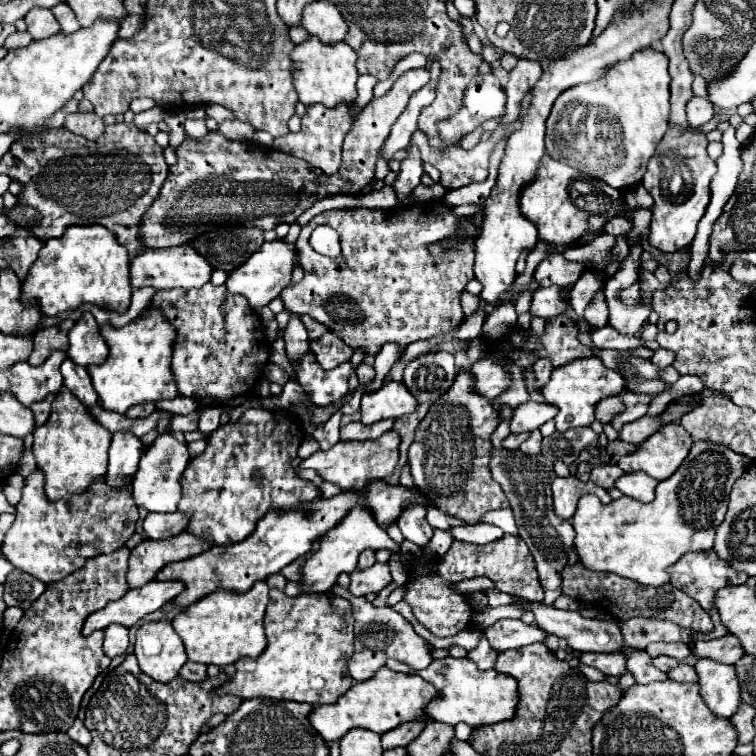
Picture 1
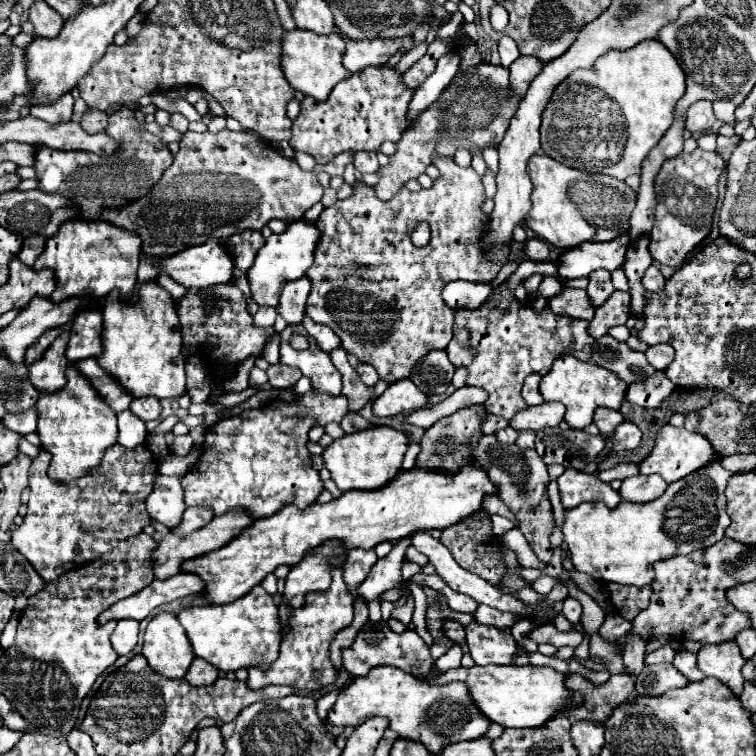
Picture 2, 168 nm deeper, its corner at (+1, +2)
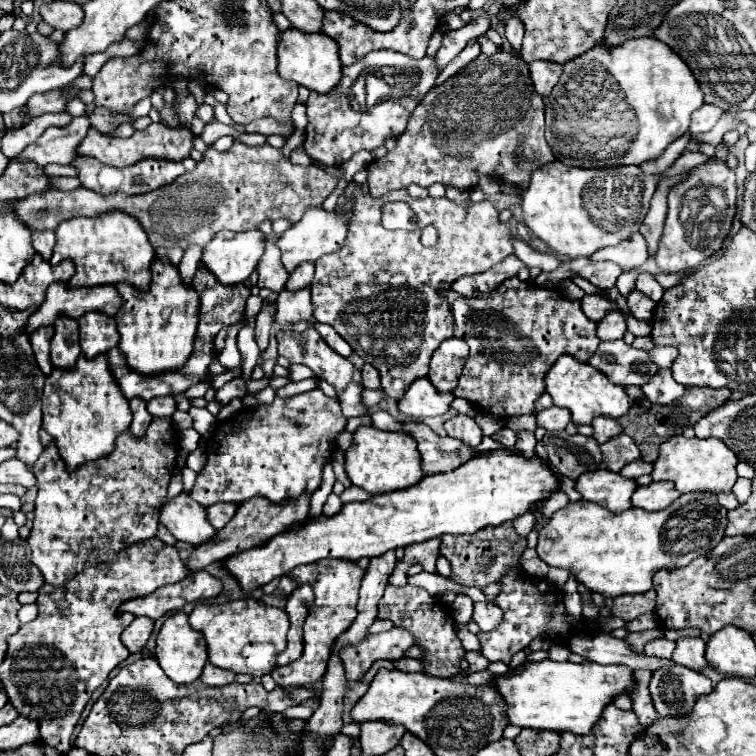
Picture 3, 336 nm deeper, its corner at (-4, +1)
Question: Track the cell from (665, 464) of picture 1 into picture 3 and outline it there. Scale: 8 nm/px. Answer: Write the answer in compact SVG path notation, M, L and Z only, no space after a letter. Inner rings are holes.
M674 436L668 442L660 446L660 456L654 462L654 480L670 480L676 484L676 490L680 494L686 492L732 492L732 486L736 482L736 454L722 444L722 440L716 438L686 438L686 436Z

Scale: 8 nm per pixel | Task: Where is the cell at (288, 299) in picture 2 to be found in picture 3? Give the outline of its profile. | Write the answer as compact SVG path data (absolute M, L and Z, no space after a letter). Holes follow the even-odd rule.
M300 264L292 274L290 280L286 284L286 290L300 290L300 288L308 288L314 276L314 264Z

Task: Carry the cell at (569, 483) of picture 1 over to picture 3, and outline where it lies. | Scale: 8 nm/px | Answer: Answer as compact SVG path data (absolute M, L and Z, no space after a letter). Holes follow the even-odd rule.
M610 470L586 472L576 482L576 490L582 494L584 500L600 504L614 514L632 508L630 498L636 488L638 484L634 480L614 474Z

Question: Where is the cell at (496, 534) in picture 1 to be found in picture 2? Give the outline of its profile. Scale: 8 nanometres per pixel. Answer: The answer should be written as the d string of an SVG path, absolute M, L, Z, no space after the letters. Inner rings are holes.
M491 515L491 529L495 535L503 535L505 531L509 531L513 527L513 523L505 517L499 517L499 515Z

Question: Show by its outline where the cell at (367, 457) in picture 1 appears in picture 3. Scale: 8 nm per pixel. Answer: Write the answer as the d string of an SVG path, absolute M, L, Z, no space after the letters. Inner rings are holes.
M360 426L354 432L354 442L346 452L346 474L352 484L364 488L370 494L402 490L416 484L424 476L414 438L404 432L386 432L374 426Z

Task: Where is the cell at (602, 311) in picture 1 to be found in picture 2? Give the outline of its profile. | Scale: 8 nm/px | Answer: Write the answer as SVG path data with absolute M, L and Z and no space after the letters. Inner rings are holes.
M599 269L599 271L593 271L593 275L589 275L587 293L589 293L589 299L593 301L593 307L595 307L595 309L601 307L601 303L605 303L613 291L615 291L615 289L613 289L613 285L611 285L611 275L609 275L609 271Z

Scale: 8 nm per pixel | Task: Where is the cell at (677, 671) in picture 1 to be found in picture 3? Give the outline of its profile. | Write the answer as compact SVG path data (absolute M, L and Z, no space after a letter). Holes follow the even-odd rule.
M700 636L680 638L680 640L676 640L676 650L672 654L672 660L676 660L678 664L682 664L686 668L694 668L694 670L702 672L706 668L704 650L706 650L706 642Z

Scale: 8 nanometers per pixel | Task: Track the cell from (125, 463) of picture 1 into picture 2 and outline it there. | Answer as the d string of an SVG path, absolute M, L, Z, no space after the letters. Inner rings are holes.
M123 411L117 415L119 421L119 437L117 443L125 449L133 449L137 445L143 445L147 439L147 429L141 419L137 419L131 411Z

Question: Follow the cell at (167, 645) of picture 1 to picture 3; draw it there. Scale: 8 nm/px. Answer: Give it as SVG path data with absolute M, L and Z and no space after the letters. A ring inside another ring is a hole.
M176 612L166 618L166 622L156 638L156 660L160 662L166 676L170 676L170 680L174 680L176 684L190 684L200 678L202 668L208 662L206 640L202 634L198 634L198 630L190 628L188 614Z

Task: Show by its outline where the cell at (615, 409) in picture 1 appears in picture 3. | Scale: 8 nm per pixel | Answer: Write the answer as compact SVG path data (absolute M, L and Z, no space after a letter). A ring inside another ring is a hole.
M598 416L598 418L592 422L592 428L594 428L592 438L594 438L598 444L604 444L606 440L622 434L622 426L620 426L618 420L614 420L614 418Z

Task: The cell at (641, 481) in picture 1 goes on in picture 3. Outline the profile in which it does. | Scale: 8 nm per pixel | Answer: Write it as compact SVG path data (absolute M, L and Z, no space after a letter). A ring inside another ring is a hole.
M652 482L650 486L640 486L632 496L632 506L644 510L662 510L670 506L680 494L672 482Z

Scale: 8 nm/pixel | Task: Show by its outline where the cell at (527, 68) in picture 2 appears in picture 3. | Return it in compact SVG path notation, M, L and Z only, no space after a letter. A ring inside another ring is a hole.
M532 62L530 64L530 74L532 74L532 82L534 82L534 88L540 96L548 96L554 88L554 84L558 82L560 78L560 72L562 72L562 66L560 64L554 64L554 62Z

